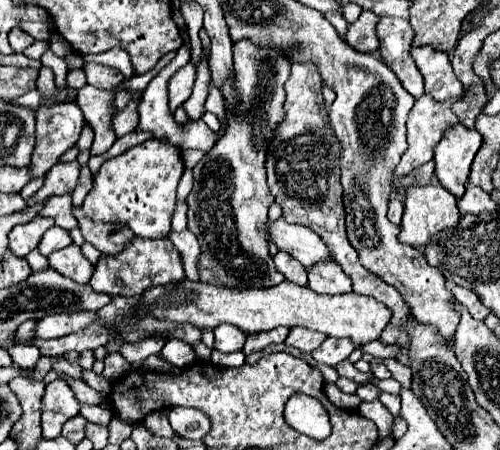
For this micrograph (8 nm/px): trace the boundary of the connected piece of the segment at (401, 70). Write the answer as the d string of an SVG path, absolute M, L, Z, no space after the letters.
M384 16L378 22L378 38L380 38L380 54L382 60L390 66L390 70L398 76L402 86L416 98L424 94L424 78L418 74L418 66L410 56L414 28L408 20Z

